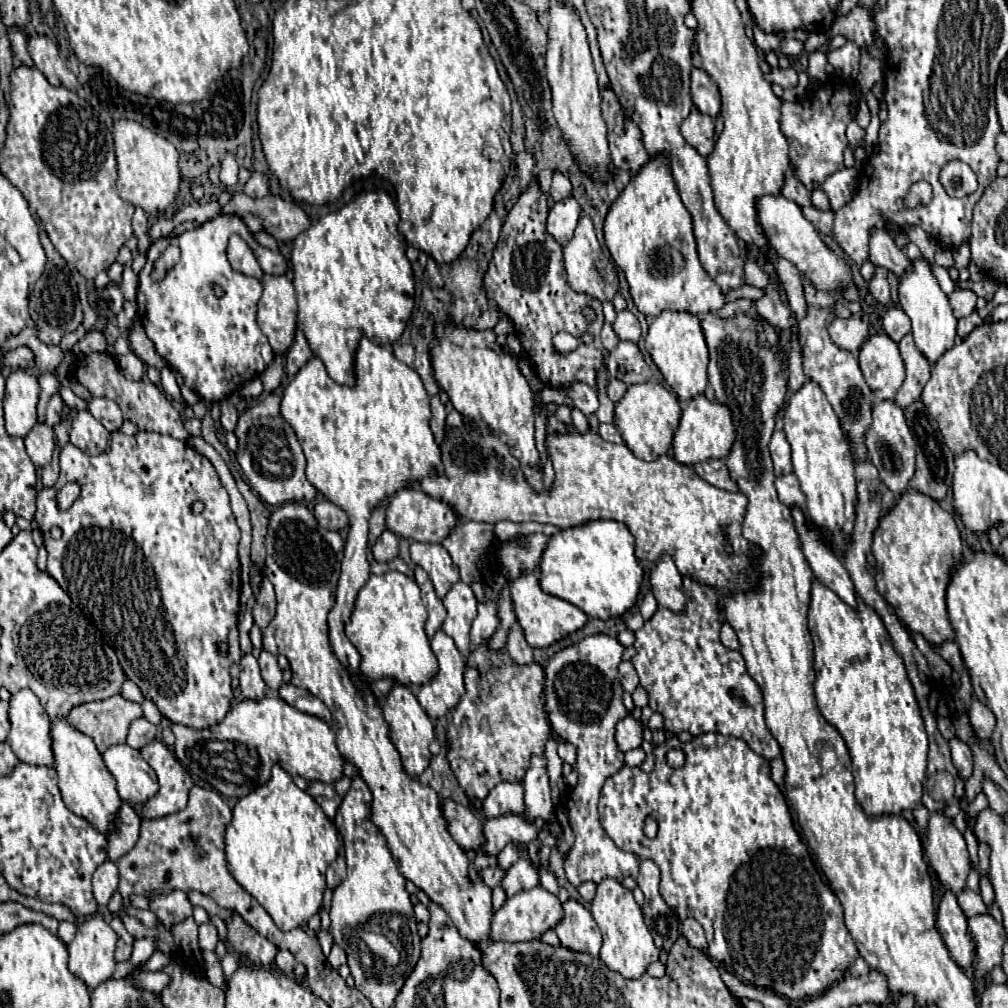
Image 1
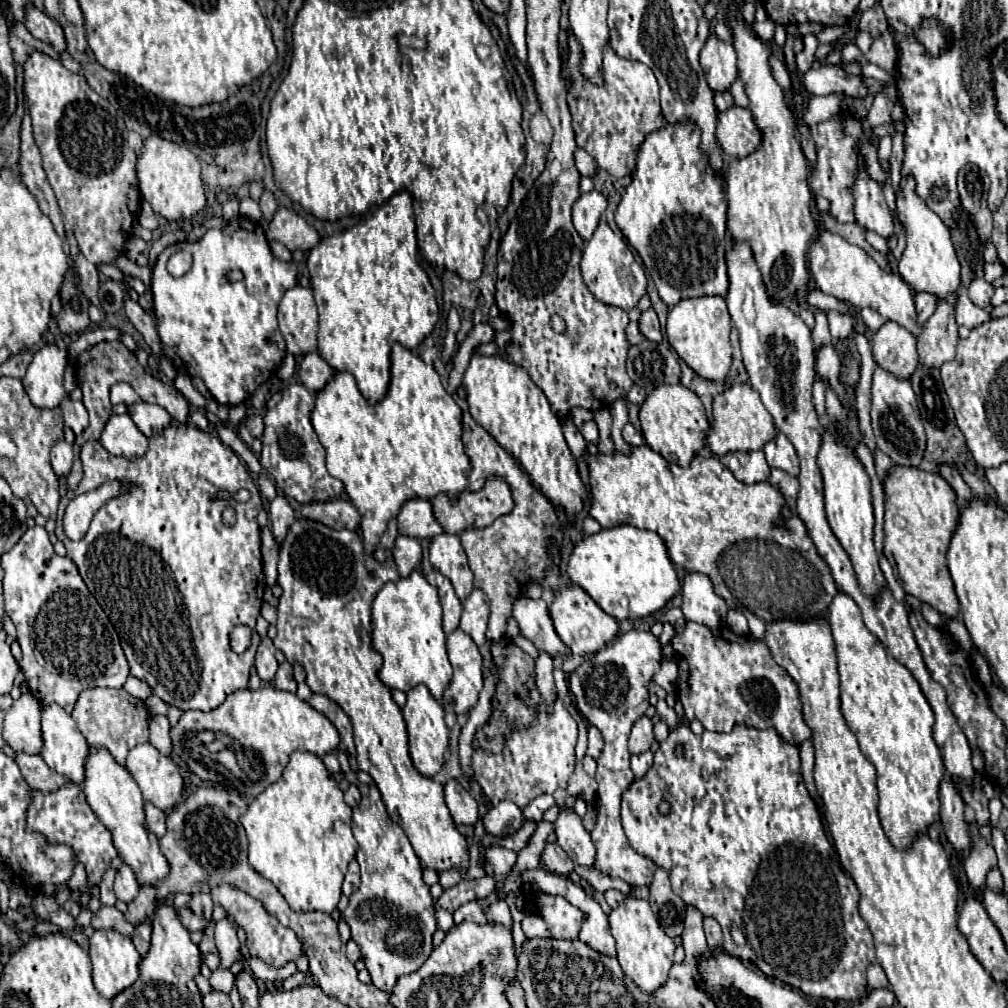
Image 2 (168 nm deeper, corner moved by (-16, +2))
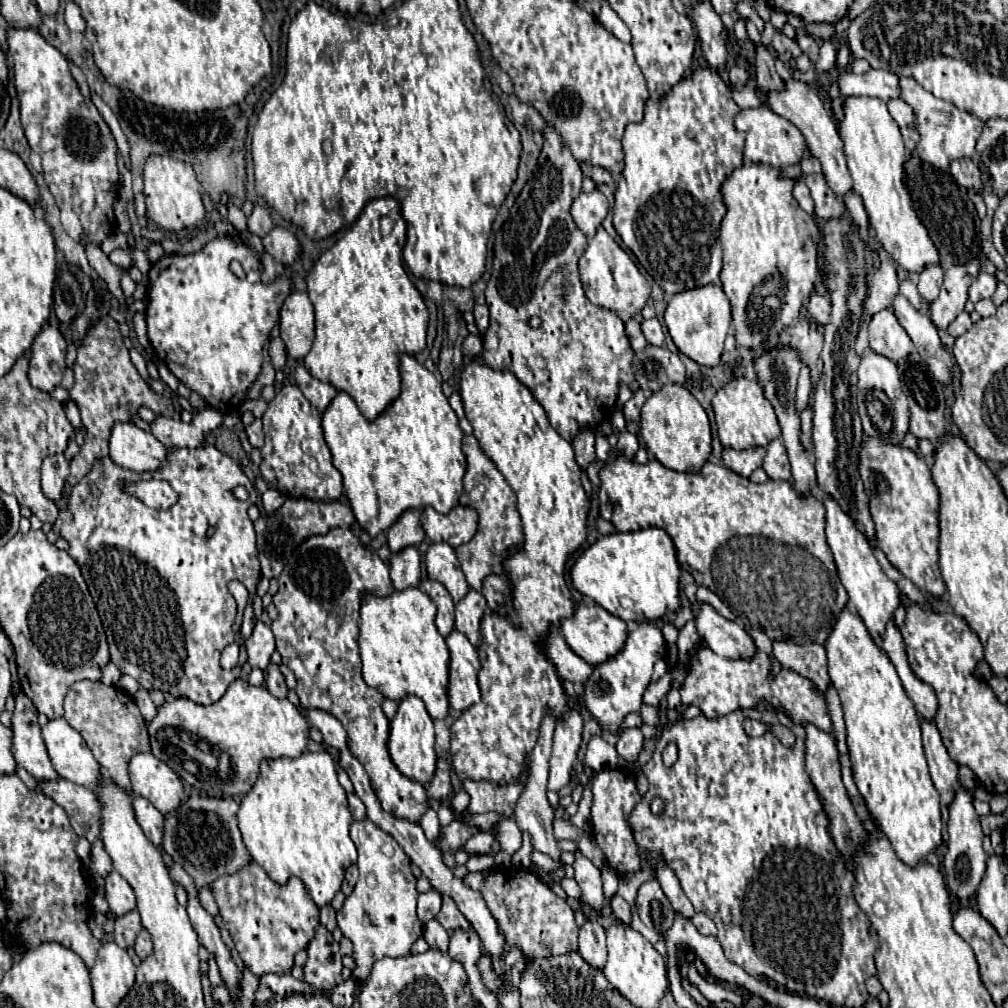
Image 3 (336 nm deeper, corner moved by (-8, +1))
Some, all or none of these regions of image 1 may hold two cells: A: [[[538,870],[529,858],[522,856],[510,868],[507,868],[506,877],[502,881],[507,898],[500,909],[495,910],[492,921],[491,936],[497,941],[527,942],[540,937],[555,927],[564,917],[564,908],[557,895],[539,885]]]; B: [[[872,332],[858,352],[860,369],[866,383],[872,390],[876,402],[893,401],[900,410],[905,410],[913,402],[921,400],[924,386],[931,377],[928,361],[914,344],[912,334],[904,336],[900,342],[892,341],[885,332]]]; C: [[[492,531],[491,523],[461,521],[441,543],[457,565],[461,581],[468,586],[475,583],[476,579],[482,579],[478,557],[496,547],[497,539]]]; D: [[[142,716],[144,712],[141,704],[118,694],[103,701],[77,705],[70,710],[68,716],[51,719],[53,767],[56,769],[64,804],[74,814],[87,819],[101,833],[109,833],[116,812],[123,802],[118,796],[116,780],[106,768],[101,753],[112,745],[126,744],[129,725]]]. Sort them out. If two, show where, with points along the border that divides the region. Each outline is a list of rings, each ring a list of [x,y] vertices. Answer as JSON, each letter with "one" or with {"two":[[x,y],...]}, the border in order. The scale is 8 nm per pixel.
{"A":{"two":[[538,885],[520,890],[507,898]]},"B":{"two":[[898,343],[899,355],[904,368],[904,377],[894,399]]},"C":"one","D":{"two":[[67,716],[69,722],[93,741],[100,753]]}}

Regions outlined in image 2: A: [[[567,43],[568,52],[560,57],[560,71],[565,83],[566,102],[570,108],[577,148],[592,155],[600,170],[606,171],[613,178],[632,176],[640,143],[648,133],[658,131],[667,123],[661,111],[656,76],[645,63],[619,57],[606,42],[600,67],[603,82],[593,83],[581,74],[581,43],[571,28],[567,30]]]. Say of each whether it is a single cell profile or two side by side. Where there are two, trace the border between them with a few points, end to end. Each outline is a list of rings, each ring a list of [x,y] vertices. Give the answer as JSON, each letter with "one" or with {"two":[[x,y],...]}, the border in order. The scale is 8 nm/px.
{"A":"one"}

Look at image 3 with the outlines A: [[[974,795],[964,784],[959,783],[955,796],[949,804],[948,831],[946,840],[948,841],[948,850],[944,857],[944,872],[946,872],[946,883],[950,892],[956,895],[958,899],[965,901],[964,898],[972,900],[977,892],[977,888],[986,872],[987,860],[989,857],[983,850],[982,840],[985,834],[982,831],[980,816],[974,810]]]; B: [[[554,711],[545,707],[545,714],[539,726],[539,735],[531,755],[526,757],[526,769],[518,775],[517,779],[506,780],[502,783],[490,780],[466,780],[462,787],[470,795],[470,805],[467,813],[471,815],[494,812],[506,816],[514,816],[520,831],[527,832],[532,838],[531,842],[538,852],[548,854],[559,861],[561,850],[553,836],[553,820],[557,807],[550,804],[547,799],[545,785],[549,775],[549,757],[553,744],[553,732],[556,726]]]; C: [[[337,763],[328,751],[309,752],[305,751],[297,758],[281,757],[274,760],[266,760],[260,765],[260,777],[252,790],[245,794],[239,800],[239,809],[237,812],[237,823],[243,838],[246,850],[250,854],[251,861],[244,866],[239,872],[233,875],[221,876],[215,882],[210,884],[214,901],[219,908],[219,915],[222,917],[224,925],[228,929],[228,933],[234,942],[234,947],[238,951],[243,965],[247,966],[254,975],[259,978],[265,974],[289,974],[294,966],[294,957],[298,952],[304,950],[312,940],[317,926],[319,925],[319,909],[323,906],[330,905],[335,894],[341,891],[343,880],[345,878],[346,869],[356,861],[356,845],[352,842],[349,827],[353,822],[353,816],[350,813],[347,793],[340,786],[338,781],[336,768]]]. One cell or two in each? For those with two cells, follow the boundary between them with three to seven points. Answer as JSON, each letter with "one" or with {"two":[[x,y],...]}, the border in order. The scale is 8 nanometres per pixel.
{"A":"one","B":{"two":[[531,755],[529,776],[515,802],[511,815]]},"C":{"two":[[251,861],[257,863],[278,884],[284,884],[293,876],[296,877],[318,909]]}}

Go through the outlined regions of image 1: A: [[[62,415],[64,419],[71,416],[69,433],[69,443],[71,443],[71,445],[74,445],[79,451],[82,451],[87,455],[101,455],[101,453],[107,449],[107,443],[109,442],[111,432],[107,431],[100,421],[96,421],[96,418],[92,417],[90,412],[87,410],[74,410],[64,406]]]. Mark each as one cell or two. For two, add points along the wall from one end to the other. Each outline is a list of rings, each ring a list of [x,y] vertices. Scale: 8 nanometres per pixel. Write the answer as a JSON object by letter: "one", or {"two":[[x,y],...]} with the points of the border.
{"A":"one"}

